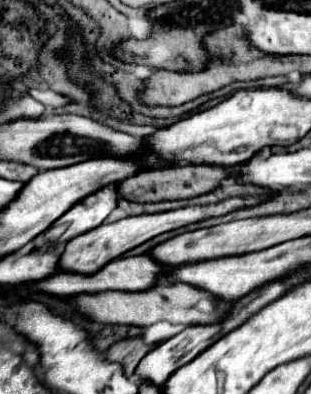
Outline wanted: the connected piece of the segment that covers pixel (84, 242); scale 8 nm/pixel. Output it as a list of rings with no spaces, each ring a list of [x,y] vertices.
[[[234,196],[234,198],[226,198],[218,204],[208,204],[208,206],[192,206],[192,208],[180,208],[180,210],[172,210],[172,212],[160,212],[160,214],[142,214],[142,216],[132,216],[132,218],[124,218],[118,220],[114,224],[102,224],[90,232],[84,232],[76,238],[72,238],[66,244],[66,250],[62,254],[60,266],[66,272],[78,272],[78,274],[94,274],[96,270],[100,270],[104,264],[112,262],[114,258],[122,256],[124,252],[152,240],[158,234],[194,224],[194,222],[202,222],[208,218],[216,218],[216,216],[226,216],[234,210],[242,210],[242,208],[250,208],[256,206],[256,202],[264,202],[266,196]]]

